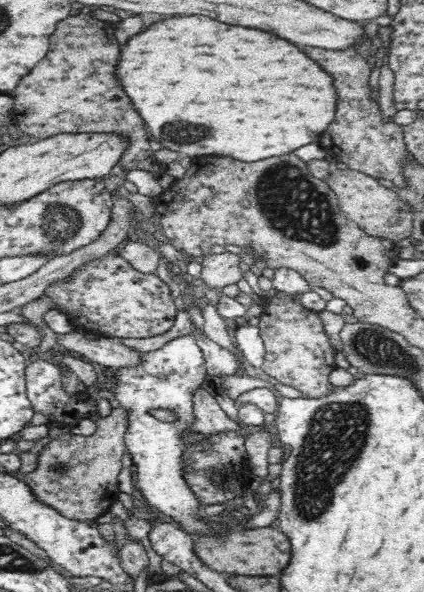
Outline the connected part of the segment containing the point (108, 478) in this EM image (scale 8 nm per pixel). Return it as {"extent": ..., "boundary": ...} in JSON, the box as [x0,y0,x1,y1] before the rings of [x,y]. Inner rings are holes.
{"extent":[20,408,128,529],"boundary":[[[121,408],[113,409],[106,418],[97,419],[98,430],[90,436],[71,435],[65,440],[55,440],[47,442],[41,446],[37,452],[37,460],[31,472],[20,476],[20,479],[29,487],[30,495],[33,496],[34,503],[40,504],[57,511],[57,514],[69,520],[79,523],[87,523],[89,527],[97,529],[97,520],[107,514],[109,508],[118,501],[119,485],[117,485],[117,475],[121,472],[123,456],[128,452],[124,435],[126,432],[126,416],[122,414]]]}

